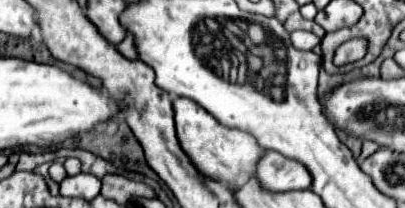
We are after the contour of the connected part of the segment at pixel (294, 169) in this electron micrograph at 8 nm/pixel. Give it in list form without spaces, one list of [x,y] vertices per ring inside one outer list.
[[[267,150],[257,166],[259,186],[267,192],[291,192],[309,188],[309,172],[295,160],[281,156],[279,152]]]

